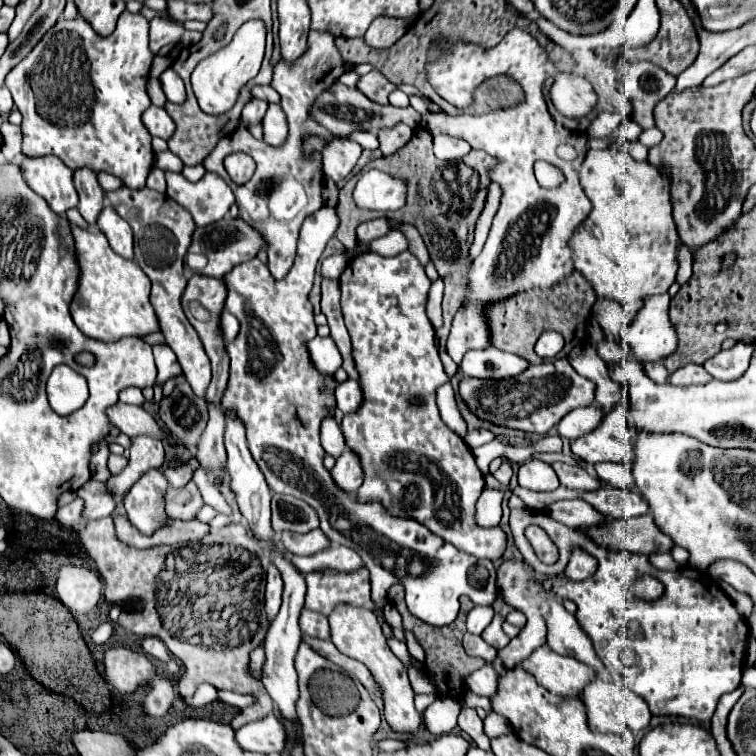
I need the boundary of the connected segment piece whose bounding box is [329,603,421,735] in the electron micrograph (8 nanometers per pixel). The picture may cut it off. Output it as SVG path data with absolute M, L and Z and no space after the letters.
M341 603L341 607L333 607L333 611L329 615L329 625L331 625L331 641L335 643L335 647L341 653L345 653L347 657L353 657L353 659L361 661L365 667L369 667L375 681L379 683L381 699L385 703L387 723L395 731L415 735L421 727L421 713L413 705L415 693L411 689L411 683L409 683L403 663L395 659L393 651L387 645L387 639L381 631L377 615L369 607L345 607L345 603Z

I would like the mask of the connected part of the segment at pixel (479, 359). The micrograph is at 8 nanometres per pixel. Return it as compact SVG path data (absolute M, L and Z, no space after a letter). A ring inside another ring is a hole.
M489 347L481 351L467 351L459 367L467 377L509 379L511 375L525 371L529 365L519 365L519 355Z

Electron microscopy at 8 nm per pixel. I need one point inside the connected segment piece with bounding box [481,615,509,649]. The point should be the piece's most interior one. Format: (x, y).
(494, 635)

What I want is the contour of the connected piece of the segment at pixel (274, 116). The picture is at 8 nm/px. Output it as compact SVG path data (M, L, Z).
M271 103L261 125L263 125L263 141L267 145L279 147L279 145L285 143L289 127L287 127L287 119L285 119L285 113L283 113L281 105Z

